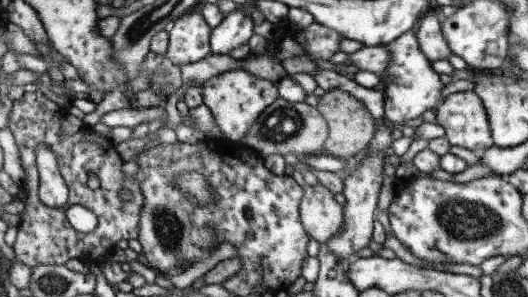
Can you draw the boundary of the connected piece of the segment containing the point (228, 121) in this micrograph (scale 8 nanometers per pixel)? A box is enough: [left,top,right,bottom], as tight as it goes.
[202,69,278,144]

